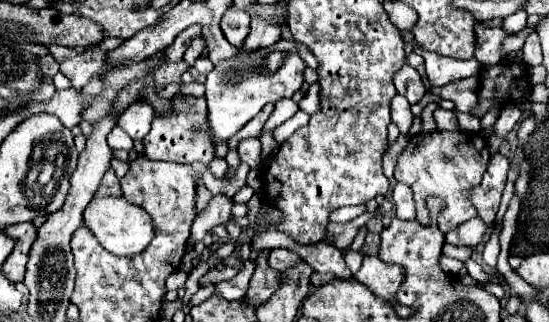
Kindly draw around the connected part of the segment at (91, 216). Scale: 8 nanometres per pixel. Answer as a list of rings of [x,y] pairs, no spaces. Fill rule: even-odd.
[[[94,198],[84,210],[84,224],[94,232],[98,242],[114,256],[136,256],[146,250],[154,238],[150,214],[130,204],[126,198]]]

